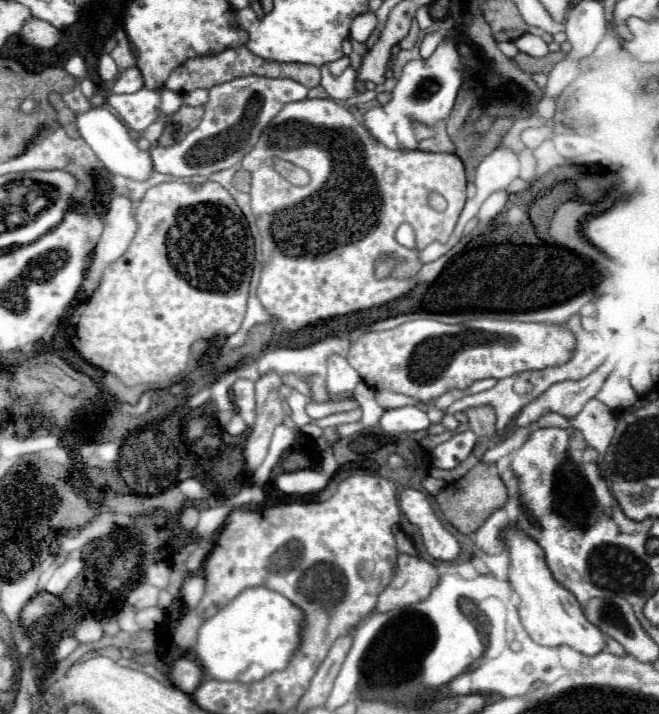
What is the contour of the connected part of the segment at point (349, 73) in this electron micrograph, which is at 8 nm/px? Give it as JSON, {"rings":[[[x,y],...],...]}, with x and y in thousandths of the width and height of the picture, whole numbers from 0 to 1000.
{"rings":[[[492,91],[489,94],[489,116],[486,119],[492,122],[492,127],[504,139],[516,141],[516,139],[528,139],[528,136],[534,136],[540,130],[540,125],[537,125],[537,108],[540,108],[540,99],[534,94],[528,94],[519,105],[507,108],[498,99],[498,91]]]}

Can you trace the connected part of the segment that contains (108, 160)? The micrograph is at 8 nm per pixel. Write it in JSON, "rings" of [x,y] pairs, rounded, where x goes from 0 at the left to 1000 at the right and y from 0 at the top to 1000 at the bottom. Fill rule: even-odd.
{"rings":[[[140,150],[127,158],[115,158],[115,178],[121,183],[121,192],[134,200],[134,206],[143,211],[143,217],[155,225],[155,231],[173,242],[173,245],[188,245],[194,251],[225,251],[234,237],[228,228],[225,211],[212,211],[200,189],[194,186],[194,178],[164,153],[164,150]]]}

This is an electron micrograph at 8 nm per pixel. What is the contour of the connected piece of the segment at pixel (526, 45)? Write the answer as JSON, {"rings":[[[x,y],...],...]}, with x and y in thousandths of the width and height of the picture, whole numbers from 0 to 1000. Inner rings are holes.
{"rings":[[[798,46],[789,57],[792,57],[789,69],[798,77],[804,77],[804,80],[825,80],[825,77],[832,77],[832,63],[829,63],[829,57],[822,52]]]}

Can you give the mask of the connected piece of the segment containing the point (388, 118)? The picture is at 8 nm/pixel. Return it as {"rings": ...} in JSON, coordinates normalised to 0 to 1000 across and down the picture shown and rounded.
{"rings":[[[677,55],[665,63],[665,69],[649,83],[616,88],[610,108],[604,111],[595,127],[592,144],[561,153],[552,161],[552,172],[558,183],[592,209],[634,209],[625,172],[634,169],[656,178],[665,169],[677,167],[692,144],[692,133],[701,116],[704,116],[704,83],[695,71],[695,60],[689,55]]]}

